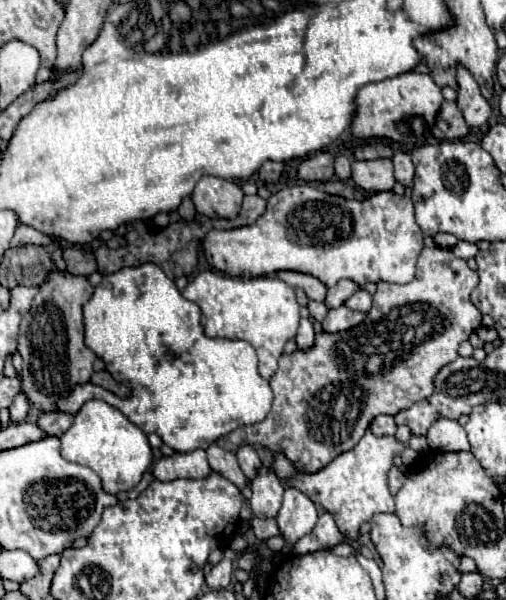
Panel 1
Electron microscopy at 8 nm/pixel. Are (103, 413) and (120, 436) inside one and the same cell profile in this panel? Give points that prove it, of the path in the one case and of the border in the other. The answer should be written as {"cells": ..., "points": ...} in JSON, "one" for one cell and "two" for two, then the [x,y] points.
{"cells":"one","points":[[116,432]]}

